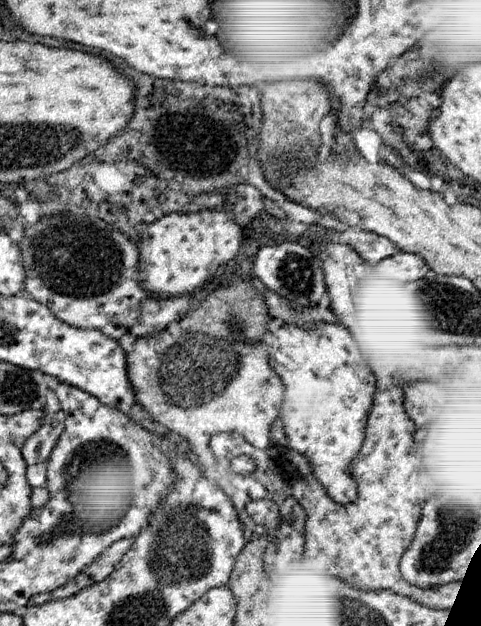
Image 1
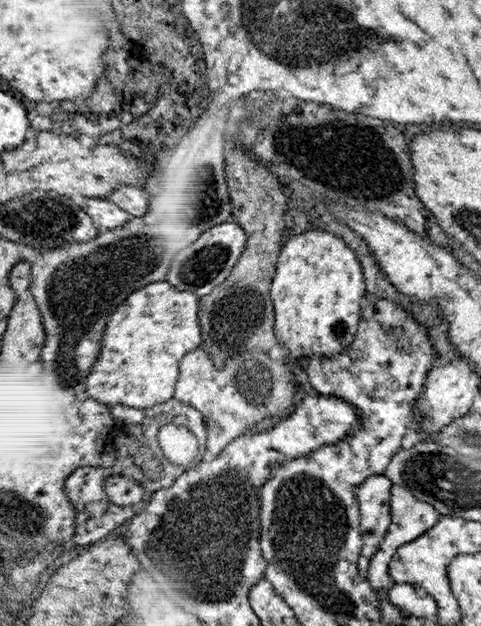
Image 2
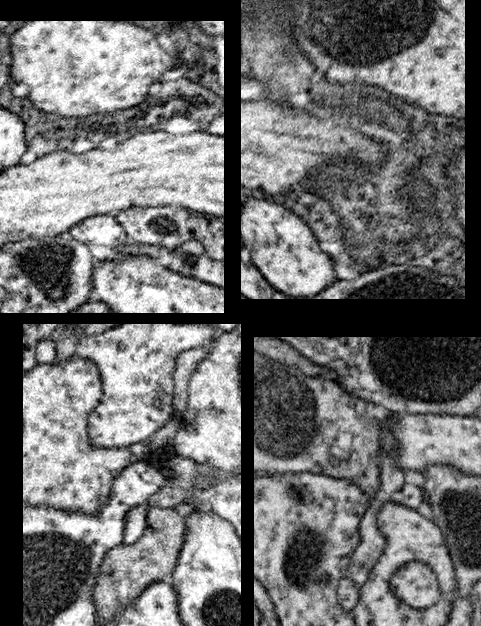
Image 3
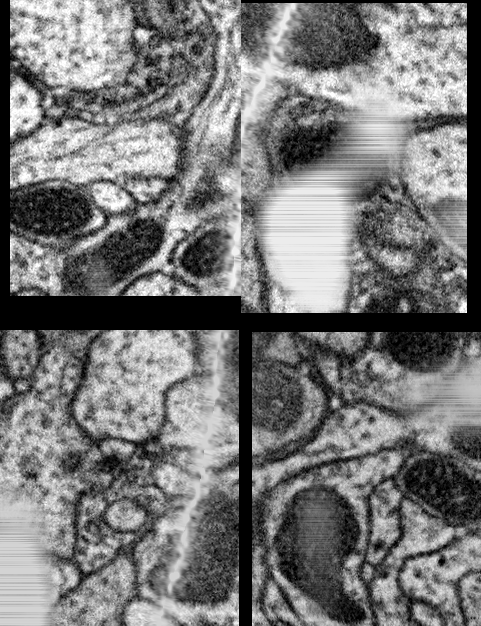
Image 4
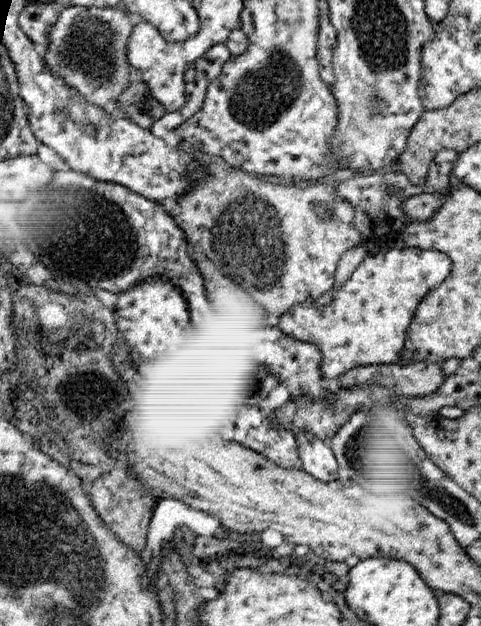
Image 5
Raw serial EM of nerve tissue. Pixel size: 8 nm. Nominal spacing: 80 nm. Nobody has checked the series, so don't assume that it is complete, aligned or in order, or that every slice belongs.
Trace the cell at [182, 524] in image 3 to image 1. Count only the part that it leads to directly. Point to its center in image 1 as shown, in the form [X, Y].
[261, 623]

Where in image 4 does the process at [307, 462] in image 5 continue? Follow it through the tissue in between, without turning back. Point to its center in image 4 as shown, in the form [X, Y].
[112, 199]

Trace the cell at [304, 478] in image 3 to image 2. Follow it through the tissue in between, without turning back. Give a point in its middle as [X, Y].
[307, 513]

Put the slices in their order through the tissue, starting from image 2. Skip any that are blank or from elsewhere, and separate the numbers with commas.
2, 4, 1, 5, 3

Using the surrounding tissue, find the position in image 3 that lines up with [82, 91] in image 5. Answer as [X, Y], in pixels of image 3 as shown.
[475, 489]

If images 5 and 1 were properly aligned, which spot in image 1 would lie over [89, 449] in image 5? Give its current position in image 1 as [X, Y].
[231, 109]

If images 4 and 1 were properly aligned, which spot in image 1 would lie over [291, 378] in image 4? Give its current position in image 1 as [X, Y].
[183, 349]

